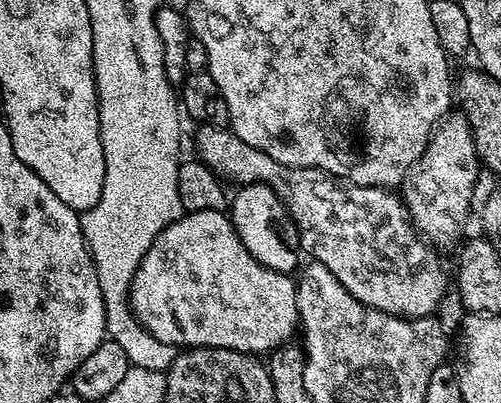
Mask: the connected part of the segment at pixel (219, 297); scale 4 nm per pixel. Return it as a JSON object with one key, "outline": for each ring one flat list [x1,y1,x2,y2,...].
{"outline":[[224,211,187,212,178,221,166,225,154,237,154,245,146,249,146,257,142,257,134,273,128,303,136,320,151,335,180,349,225,347,260,357,285,346,291,340,288,338,298,331,296,279,252,257]]}

